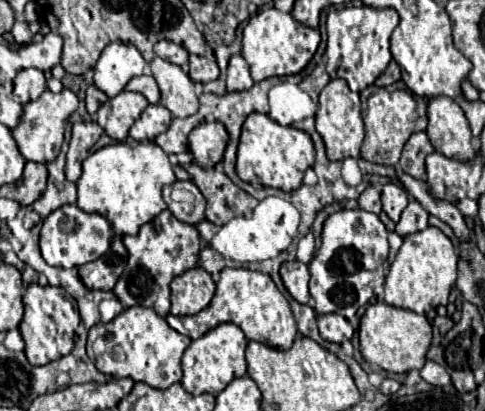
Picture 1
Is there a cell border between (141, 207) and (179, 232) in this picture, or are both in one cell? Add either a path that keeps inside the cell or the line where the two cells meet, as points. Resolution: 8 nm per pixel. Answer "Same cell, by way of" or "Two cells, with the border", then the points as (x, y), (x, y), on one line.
Two cells, with the border (121, 236), (134, 236), (138, 234), (140, 227), (153, 221), (167, 208)

